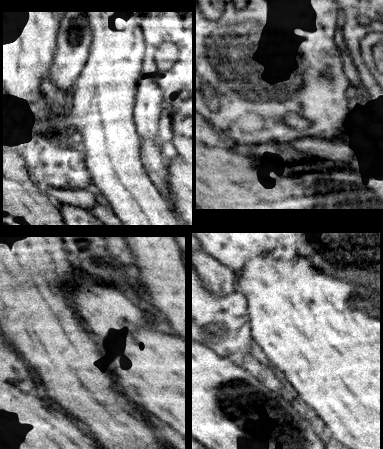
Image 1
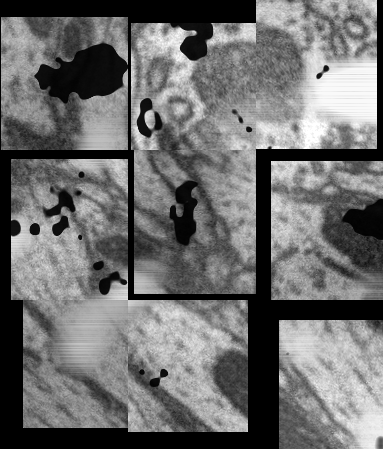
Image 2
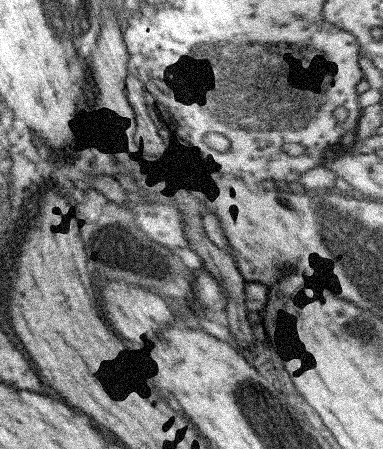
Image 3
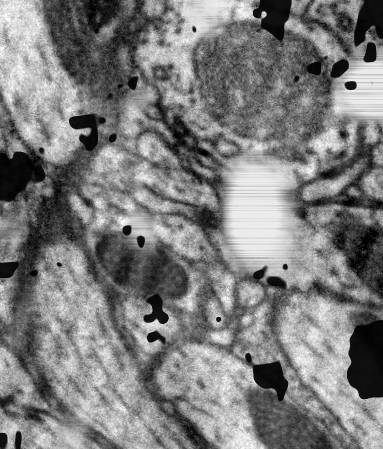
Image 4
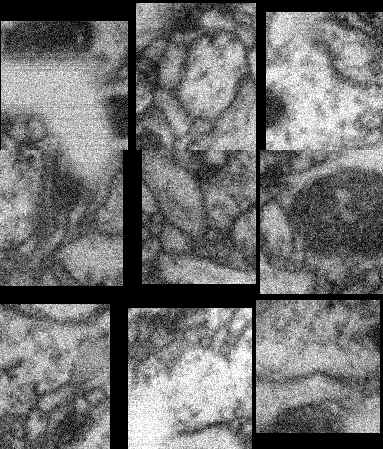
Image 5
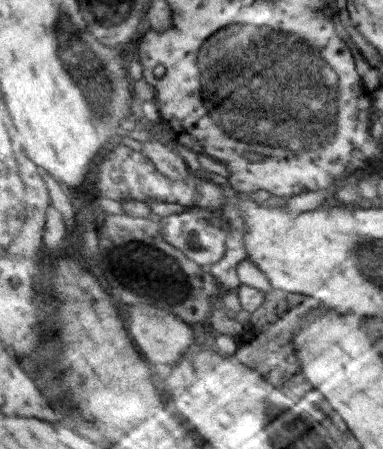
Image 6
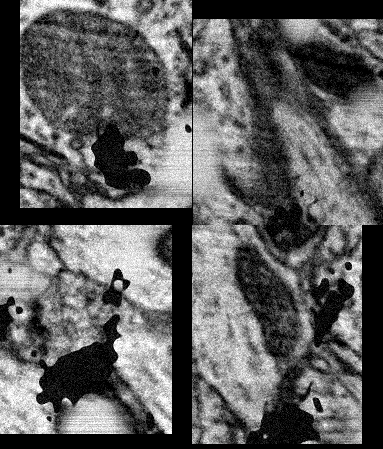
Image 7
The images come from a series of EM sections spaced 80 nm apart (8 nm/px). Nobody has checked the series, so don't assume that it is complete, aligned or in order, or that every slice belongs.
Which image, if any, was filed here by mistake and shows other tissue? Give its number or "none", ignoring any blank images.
5

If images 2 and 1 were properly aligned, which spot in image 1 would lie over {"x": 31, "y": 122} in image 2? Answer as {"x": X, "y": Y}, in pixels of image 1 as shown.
{"x": 40, "y": 127}

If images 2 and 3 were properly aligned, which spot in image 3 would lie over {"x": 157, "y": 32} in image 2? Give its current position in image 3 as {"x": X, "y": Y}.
{"x": 145, "y": 14}

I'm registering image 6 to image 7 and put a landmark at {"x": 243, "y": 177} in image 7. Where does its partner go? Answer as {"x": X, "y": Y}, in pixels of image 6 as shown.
{"x": 48, "y": 382}

